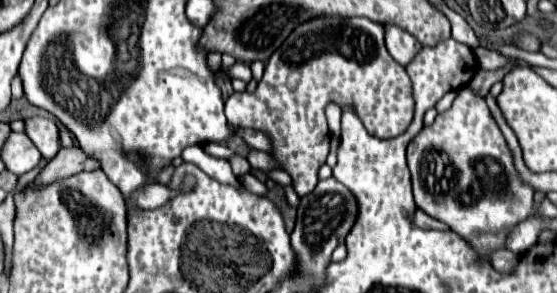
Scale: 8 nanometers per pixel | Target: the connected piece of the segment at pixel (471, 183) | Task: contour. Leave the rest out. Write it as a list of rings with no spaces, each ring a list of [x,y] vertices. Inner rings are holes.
[[[469,85],[459,91],[451,109],[437,115],[433,125],[423,127],[423,131],[409,143],[407,165],[411,169],[415,205],[433,219],[443,221],[457,235],[461,235],[483,263],[489,261],[489,253],[505,247],[507,237],[501,231],[509,233],[511,229],[515,229],[515,225],[535,213],[533,187],[527,185],[517,173],[517,167],[513,165],[513,153],[501,129],[497,127],[483,95],[475,93]]]

